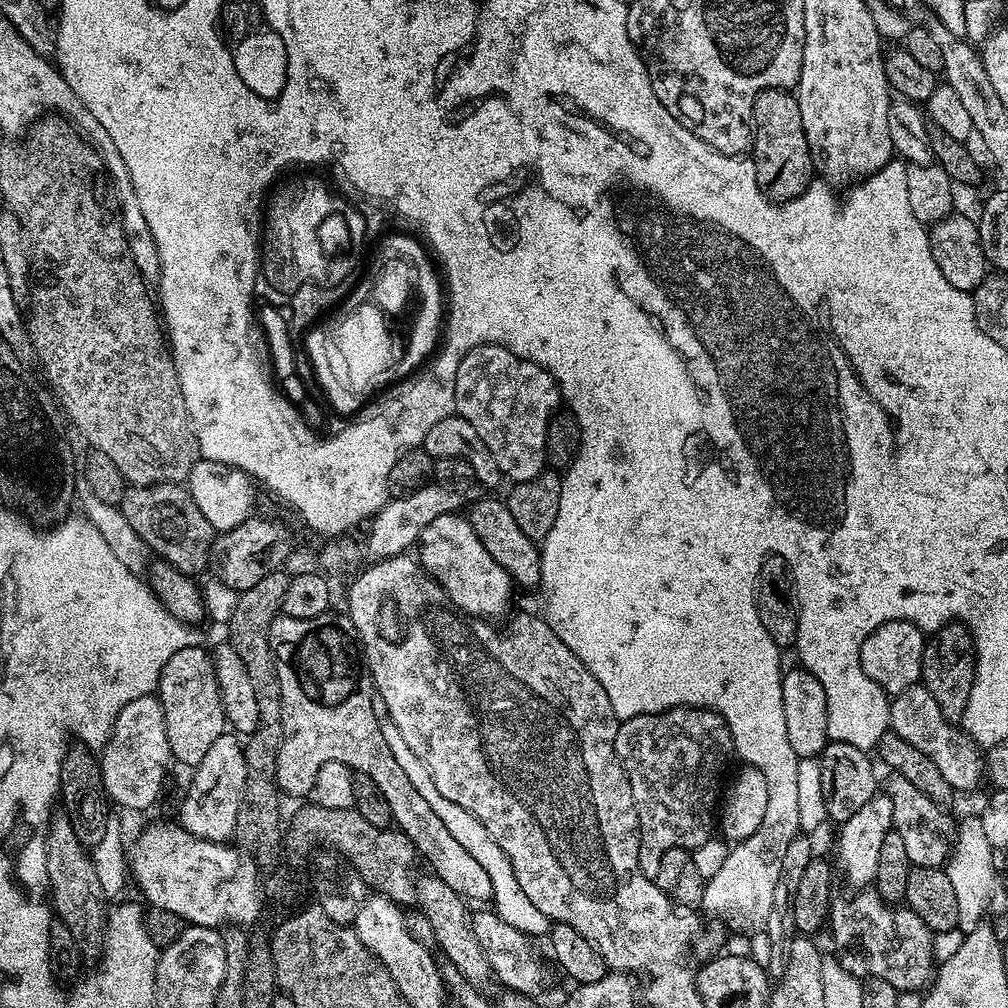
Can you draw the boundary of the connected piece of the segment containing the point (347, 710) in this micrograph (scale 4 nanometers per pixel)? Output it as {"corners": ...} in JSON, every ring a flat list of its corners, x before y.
{"corners":[[329,610,318,618,306,618,308,624,300,624,300,644,304,644,304,668,300,668,300,696,292,696,292,692,288,692,288,696,281,696,282,740,278,747,276,772,279,791,285,797,311,797,314,778,318,778,318,770,322,770,326,762,342,762,347,768,351,768,353,773,373,780,378,790,382,790,386,803,392,811,393,825,404,832,422,860,424,856,425,862,432,867,429,869,435,876,442,878,442,882,446,882,450,890,454,890,468,902,491,901,492,887,486,870,482,870,482,866,462,846,458,846,458,842,454,842,450,830,446,830,446,826,443,825,442,818,438,818,438,814,430,810,426,798,422,798,418,790,414,790,414,782,406,778,402,766,398,766,394,754,390,754,390,746,386,746,386,738,382,738,381,717,376,716,378,704,374,699,372,674,368,671,363,652,356,656,357,648,362,645,360,641,352,644,352,636,359,639,360,635,347,614,335,616,334,612]]}

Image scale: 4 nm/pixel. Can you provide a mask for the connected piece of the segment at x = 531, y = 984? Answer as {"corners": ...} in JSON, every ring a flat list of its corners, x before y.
{"corners":[[473,911,470,916,474,938,478,938,478,946,482,946,482,954,490,966,492,976,505,984,509,993,517,996,530,996,540,998,543,992,552,988,552,976,544,965,542,957,536,953,533,941,522,930,514,930,510,922,502,922,495,911]]}

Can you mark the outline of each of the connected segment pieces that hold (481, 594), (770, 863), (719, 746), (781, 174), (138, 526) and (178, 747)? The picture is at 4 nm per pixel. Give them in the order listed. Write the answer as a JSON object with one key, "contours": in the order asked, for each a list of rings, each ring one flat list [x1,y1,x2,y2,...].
{"contours":[[[449,514,435,518,421,532,418,541,420,548,419,563,425,572,444,589,453,604,469,616,496,618,508,608,508,599,512,596,514,585,512,579,486,554,486,546,478,542,471,524,460,514]],[[790,746,788,768,764,768,764,760,751,760,747,764,747,767,762,770,762,778,766,778,766,815,762,818,762,826,758,826,750,838,731,845,726,862,719,867,718,874,706,880,700,903,703,911,725,920,736,932,765,927,770,906,774,902,774,886,778,886,778,874,782,874,782,857,790,842,801,831,797,803,798,764,799,759]],[[667,708,665,712,655,712,652,716,635,716,623,721,616,730,616,757,624,766,624,773,628,776,630,790,634,794,636,803,636,813,640,823,640,868,648,876,655,877,662,854,671,848,686,848,689,850,702,846,707,840,714,836,714,817,718,812,718,792,716,787,720,784,720,775,724,772,724,767,728,764,728,755,731,757,734,752,734,743,726,722,717,712,710,708]],[[767,88,754,98,750,159,761,194,774,204,785,204,787,200,798,198,813,183,812,155,802,130,802,114,791,91]],[[183,483,178,484,146,484,143,486,125,487,124,497,121,498,118,507,122,514,126,516,136,534,140,535,147,547,157,552,165,563,174,566,180,572,193,578,199,577,199,572,204,567,209,567,212,560,212,545,214,543,214,530,210,522,206,522,206,517,202,515,202,510,194,506,194,498]],[[196,645,176,650,170,662,162,666,158,695,162,714,166,714,166,738,170,738,173,761,177,765,200,764,210,751,210,745,226,732,222,694,218,690,218,678,214,674,209,649]]]}

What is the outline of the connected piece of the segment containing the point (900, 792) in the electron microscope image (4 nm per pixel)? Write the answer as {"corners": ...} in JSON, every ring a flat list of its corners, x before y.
{"corners":[[892,774,889,775,886,795,892,803,892,827,906,846,906,858,913,868,944,868,956,840,957,821,947,816,941,805,922,794,914,782]]}

